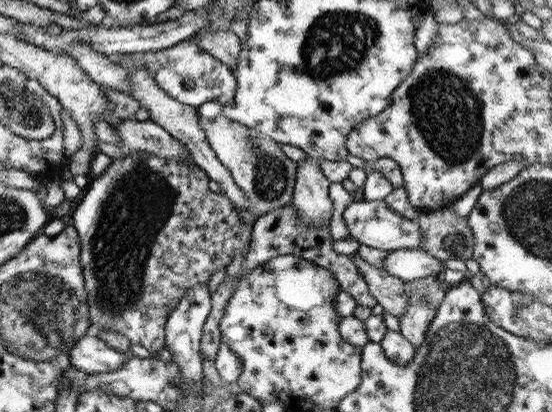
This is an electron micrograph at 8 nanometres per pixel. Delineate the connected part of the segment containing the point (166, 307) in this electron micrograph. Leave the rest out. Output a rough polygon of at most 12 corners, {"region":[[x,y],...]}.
{"region":[[126,151],[71,215],[88,332],[164,348],[248,250],[196,164]]}

